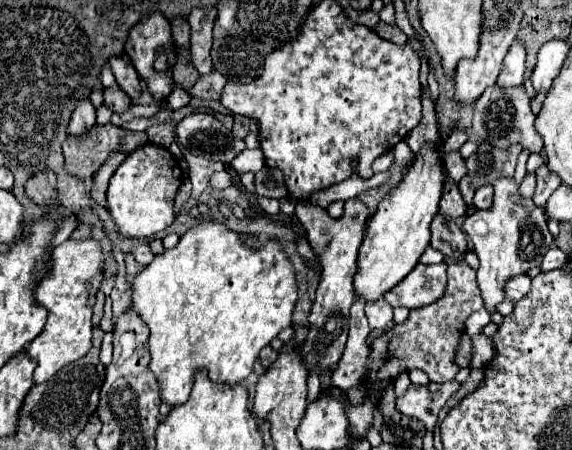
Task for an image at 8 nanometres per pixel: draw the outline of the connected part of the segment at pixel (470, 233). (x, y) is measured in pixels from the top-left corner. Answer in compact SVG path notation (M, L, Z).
M505 179L505 181L495 181L495 199L493 199L493 207L487 211L473 211L471 215L467 215L467 219L463 221L463 231L467 233L467 237L473 243L475 253L479 255L479 269L477 269L477 283L479 283L479 291L485 303L485 309L493 315L497 313L497 305L505 301L505 283L517 275L525 275L531 269L531 263L541 263L543 255L549 251L549 247L553 245L553 235L547 229L547 221L545 221L545 213L541 207L537 207L531 199L525 199L519 195L519 189L515 185L515 181Z

